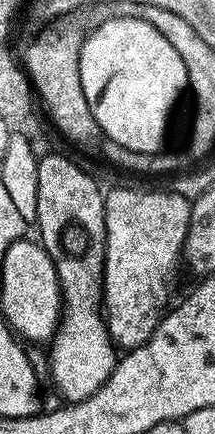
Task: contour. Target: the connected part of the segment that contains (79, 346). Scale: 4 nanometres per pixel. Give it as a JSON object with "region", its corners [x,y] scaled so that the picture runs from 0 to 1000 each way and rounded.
{"region":[[[233,353],[181,369],[177,385],[172,544],[260,615],[270,657],[288,664],[288,726],[223,795],[233,869],[288,912],[284,922],[340,929],[465,901],[540,839],[540,797],[493,751],[474,689],[493,465],[479,438],[456,438],[460,419],[353,373],[270,353]]]}

